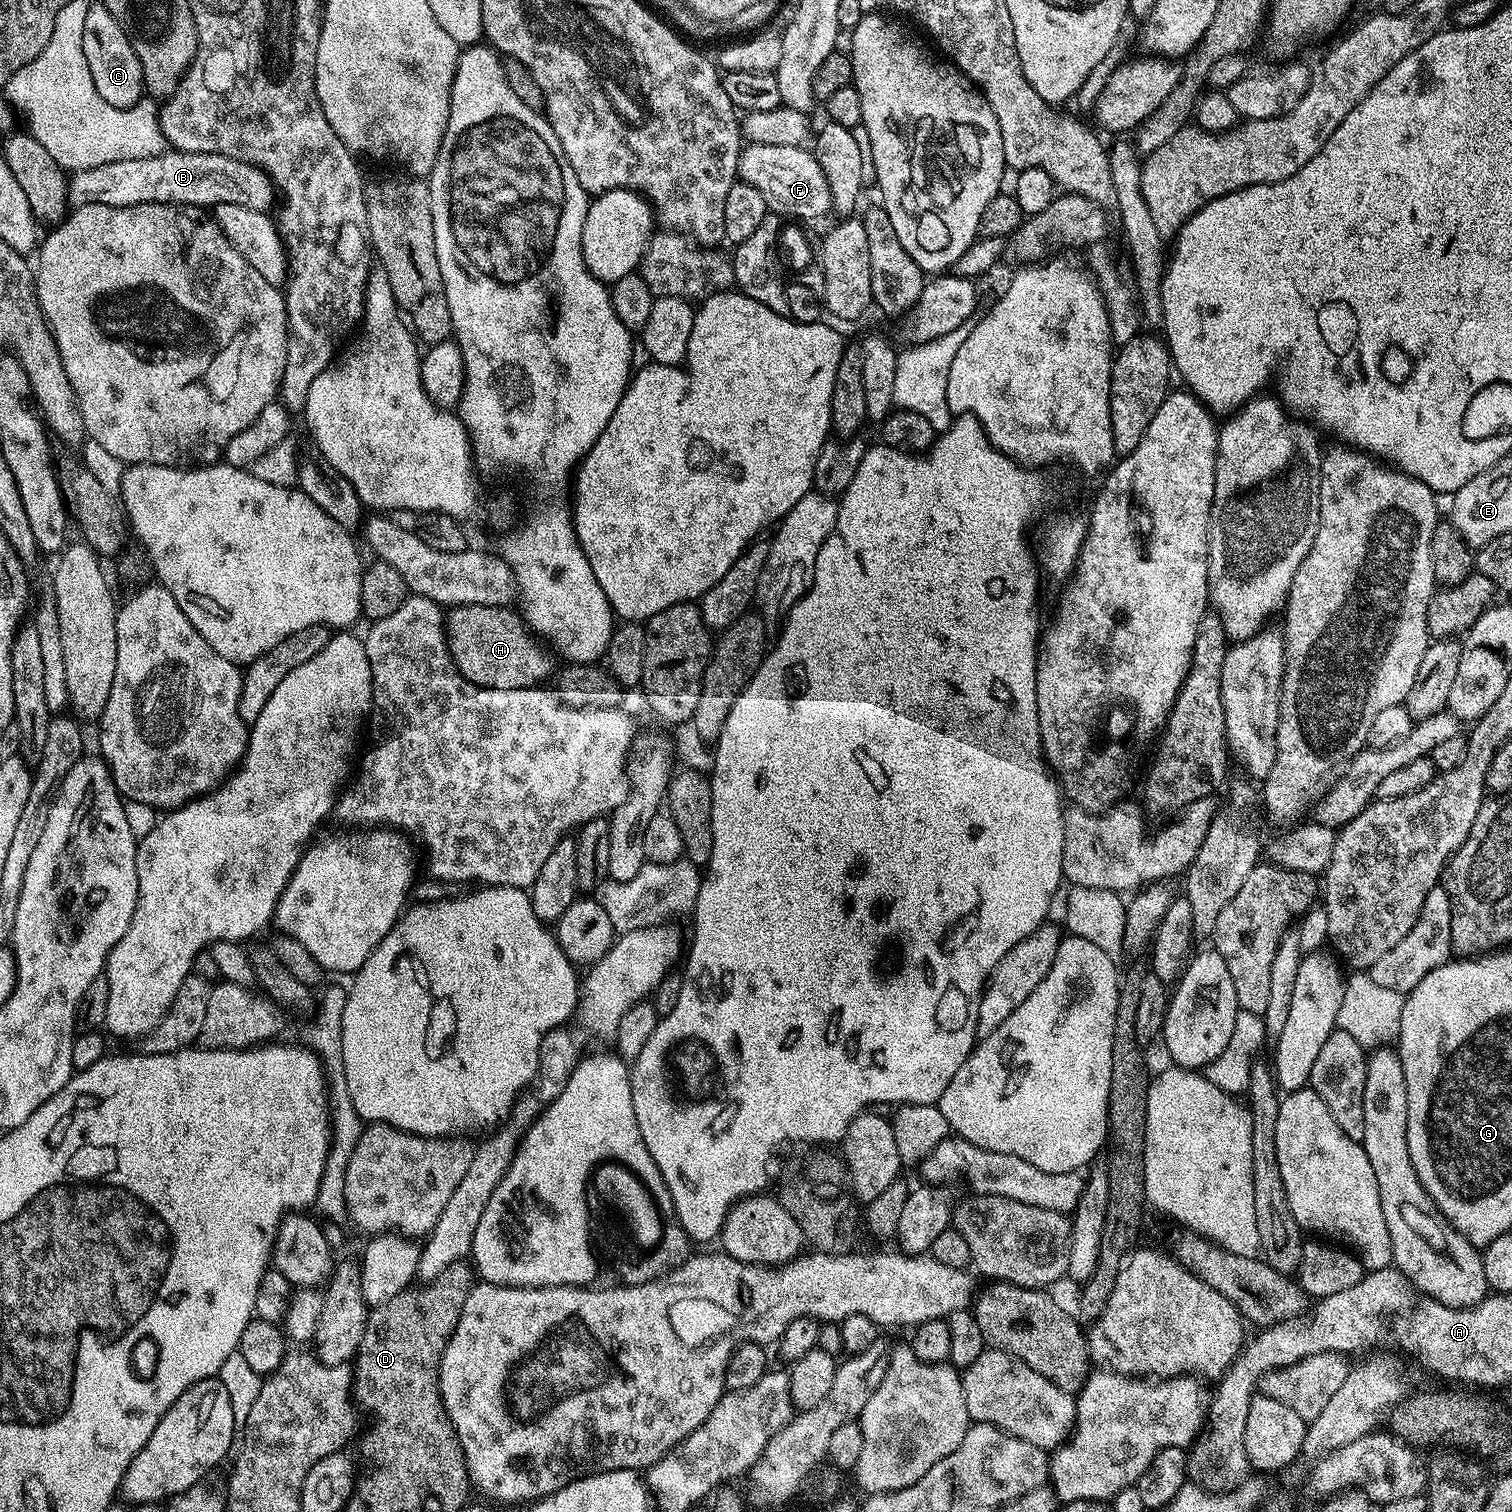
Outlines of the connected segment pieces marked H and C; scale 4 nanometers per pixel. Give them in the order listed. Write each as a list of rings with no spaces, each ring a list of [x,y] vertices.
[[[477,604],[453,607],[446,616],[446,635],[448,649],[457,670],[467,680],[483,688],[494,690],[535,688],[543,685],[548,675],[549,677],[553,675],[553,653],[537,639],[532,629],[525,624],[519,611],[511,607],[495,608]]]
[[[102,2],[89,3],[86,10],[86,22],[82,22],[82,54],[86,54],[86,66],[90,66],[94,90],[98,90],[98,94],[102,94],[110,106],[129,108],[145,95],[142,62],[138,62],[138,54],[134,54],[130,38],[126,38],[114,14],[110,14]]]

